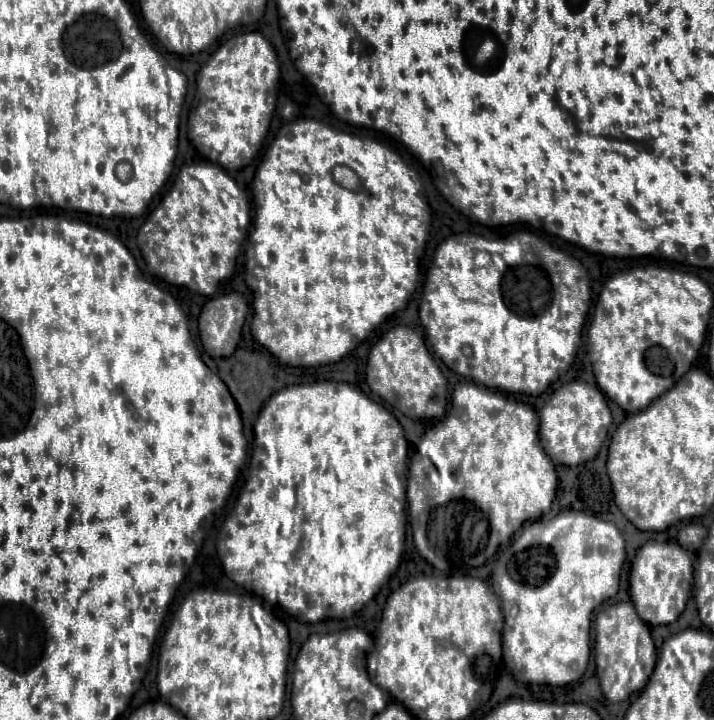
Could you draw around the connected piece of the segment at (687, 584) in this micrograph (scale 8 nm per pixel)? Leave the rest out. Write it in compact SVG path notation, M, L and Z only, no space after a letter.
M647 541L639 547L633 563L631 563L631 601L637 609L637 615L649 623L651 627L673 623L685 609L685 601L689 599L693 585L693 559L689 551L683 551L673 541L659 543Z

